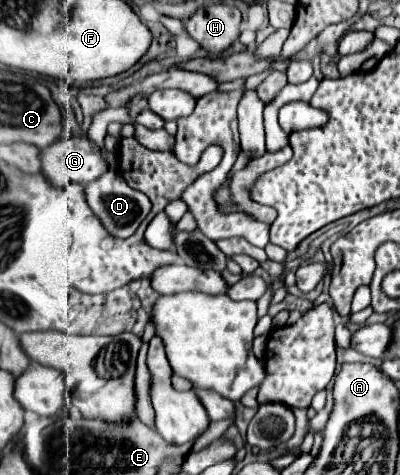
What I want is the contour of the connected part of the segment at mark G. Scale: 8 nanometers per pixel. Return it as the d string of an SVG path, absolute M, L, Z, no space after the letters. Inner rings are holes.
M69 136L41 150L41 174L57 188L67 182L87 184L107 170L99 148L83 136Z

